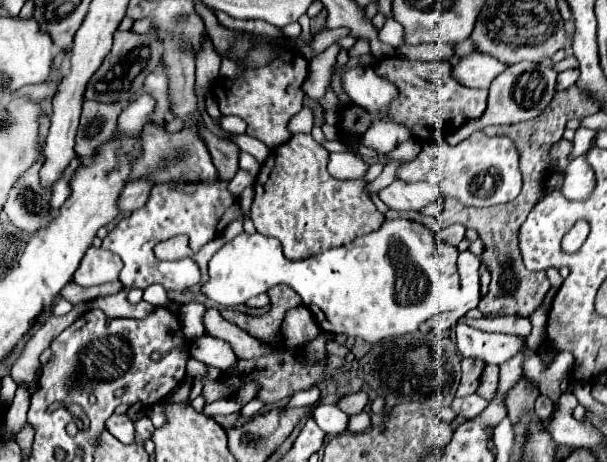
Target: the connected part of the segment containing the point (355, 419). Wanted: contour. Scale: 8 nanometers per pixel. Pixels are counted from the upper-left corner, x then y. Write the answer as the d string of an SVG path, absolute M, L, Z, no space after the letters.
M358 413L358 415L352 415L350 419L348 419L348 431L352 431L352 433L358 433L358 431L366 431L370 427L370 417L368 417L368 413Z

